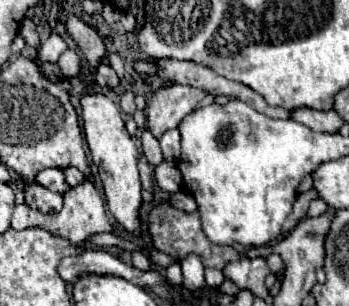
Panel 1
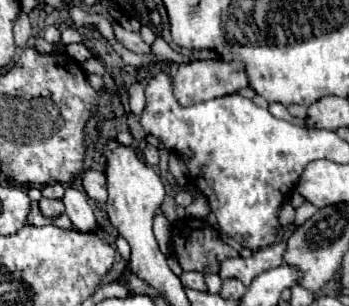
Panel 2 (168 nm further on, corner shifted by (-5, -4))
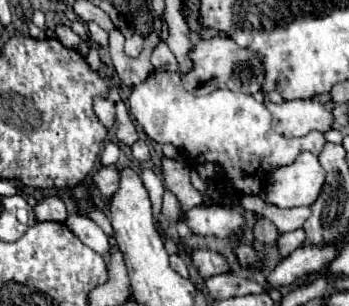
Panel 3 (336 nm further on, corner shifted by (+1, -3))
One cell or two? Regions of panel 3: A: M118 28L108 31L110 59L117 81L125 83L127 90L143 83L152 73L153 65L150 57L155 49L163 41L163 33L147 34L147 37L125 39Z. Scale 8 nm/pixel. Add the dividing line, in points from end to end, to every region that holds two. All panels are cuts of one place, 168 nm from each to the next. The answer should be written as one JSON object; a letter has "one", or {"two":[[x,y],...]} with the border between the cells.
{"A":{"two":[[144,38],[140,53],[137,56],[128,56],[123,51],[123,42],[126,39]]}}

